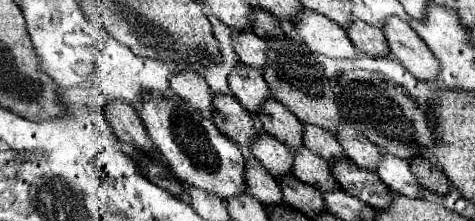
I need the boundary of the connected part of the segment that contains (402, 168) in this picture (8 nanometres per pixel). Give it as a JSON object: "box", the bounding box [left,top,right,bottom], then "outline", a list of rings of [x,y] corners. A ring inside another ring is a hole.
{"box":[376,149,418,197],"outline":[[[380,149],[380,165],[376,169],[376,175],[394,191],[406,195],[406,197],[418,197],[418,181],[416,177],[410,173],[408,163],[404,159],[396,159],[396,155],[386,153],[384,149]]]}

